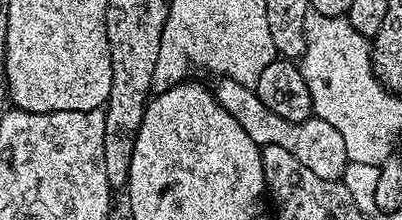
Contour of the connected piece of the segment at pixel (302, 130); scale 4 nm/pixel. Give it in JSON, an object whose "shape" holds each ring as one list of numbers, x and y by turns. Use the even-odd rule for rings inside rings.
{"shape":[[222,79,219,86,215,86,215,99,222,108,232,114,234,120,240,122,241,128,248,133,252,141,260,147,277,145,280,149,286,149,288,153,296,157,296,161,307,166,316,177,323,177,325,180,338,181,347,165,344,138,332,125,326,121,311,116,302,122,287,121,273,113,262,101,259,100,257,92,239,82,231,79]]}

